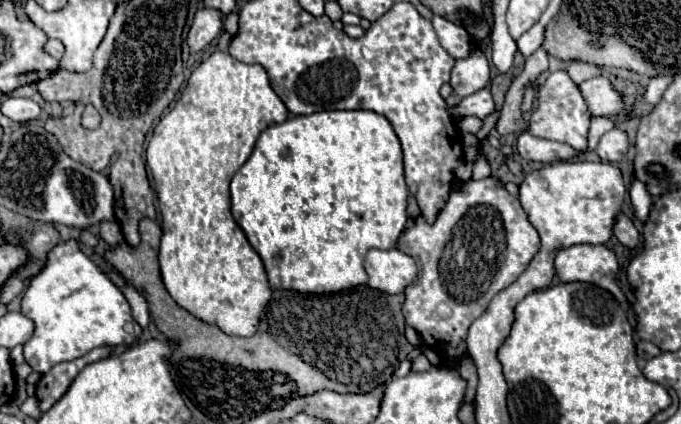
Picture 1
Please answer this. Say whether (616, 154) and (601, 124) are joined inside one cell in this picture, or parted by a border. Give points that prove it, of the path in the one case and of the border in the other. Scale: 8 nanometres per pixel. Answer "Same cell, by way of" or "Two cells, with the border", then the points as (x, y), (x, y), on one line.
Two cells, with the border (595, 154), (601, 136), (615, 127)

